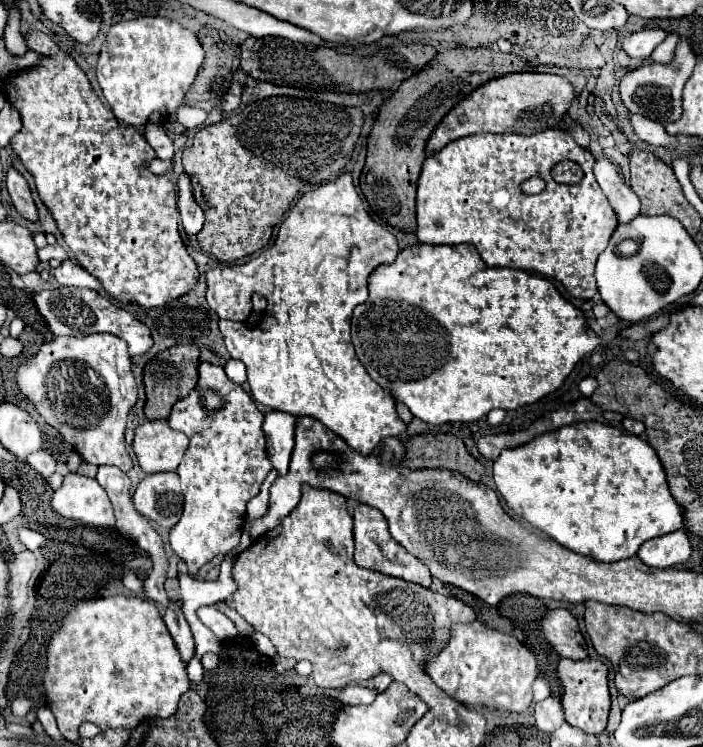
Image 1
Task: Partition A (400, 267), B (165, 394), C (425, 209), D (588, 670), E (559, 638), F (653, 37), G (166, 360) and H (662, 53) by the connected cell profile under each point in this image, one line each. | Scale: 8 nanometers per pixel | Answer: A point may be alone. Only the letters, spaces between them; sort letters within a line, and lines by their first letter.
A
B G
C
D
E
F
H

